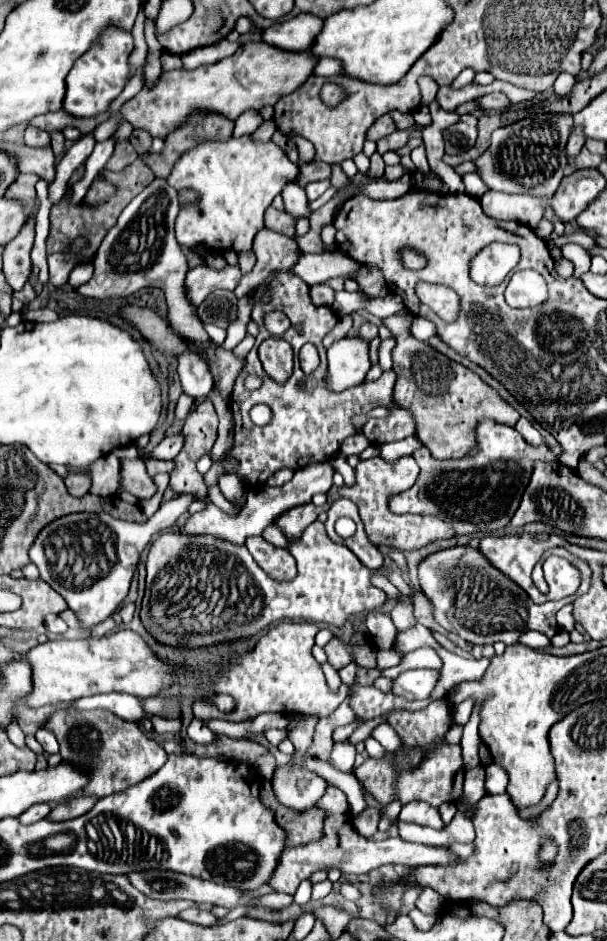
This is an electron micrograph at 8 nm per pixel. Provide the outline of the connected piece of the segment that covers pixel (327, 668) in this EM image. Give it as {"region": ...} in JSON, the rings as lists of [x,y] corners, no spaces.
{"region":[[[328,663],[321,664],[328,686],[332,691],[336,691],[342,684],[338,672]]]}

